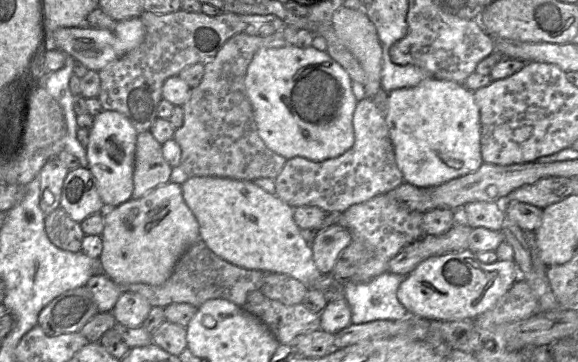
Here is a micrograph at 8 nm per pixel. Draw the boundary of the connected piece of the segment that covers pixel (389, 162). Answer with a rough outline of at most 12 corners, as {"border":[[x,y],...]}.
{"border":[[357,103],[339,157],[288,159],[275,195],[341,214],[403,184],[384,113]]}

